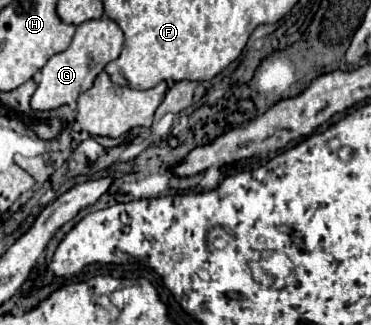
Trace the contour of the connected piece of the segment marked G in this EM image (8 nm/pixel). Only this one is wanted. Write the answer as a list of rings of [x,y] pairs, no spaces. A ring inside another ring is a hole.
[[[101,17],[81,23],[73,35],[71,45],[65,51],[53,55],[41,69],[41,83],[35,95],[31,97],[31,107],[37,111],[49,111],[61,105],[75,103],[75,99],[93,85],[95,77],[105,69],[105,65],[119,57],[121,49],[123,49],[123,31],[113,19]]]

